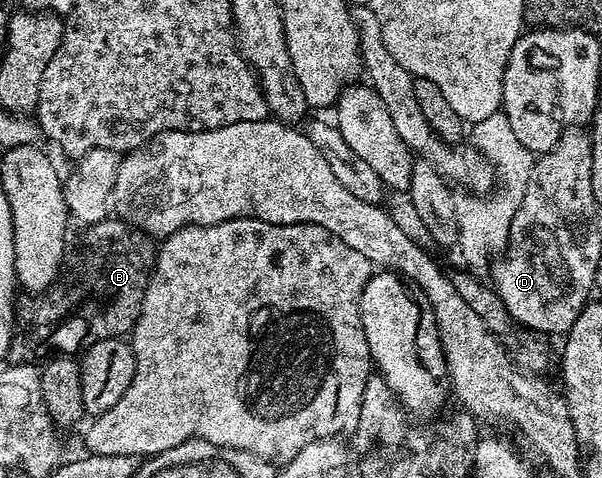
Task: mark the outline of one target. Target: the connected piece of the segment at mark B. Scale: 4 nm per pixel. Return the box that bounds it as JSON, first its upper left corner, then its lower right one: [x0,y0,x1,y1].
[17,216,157,359]

